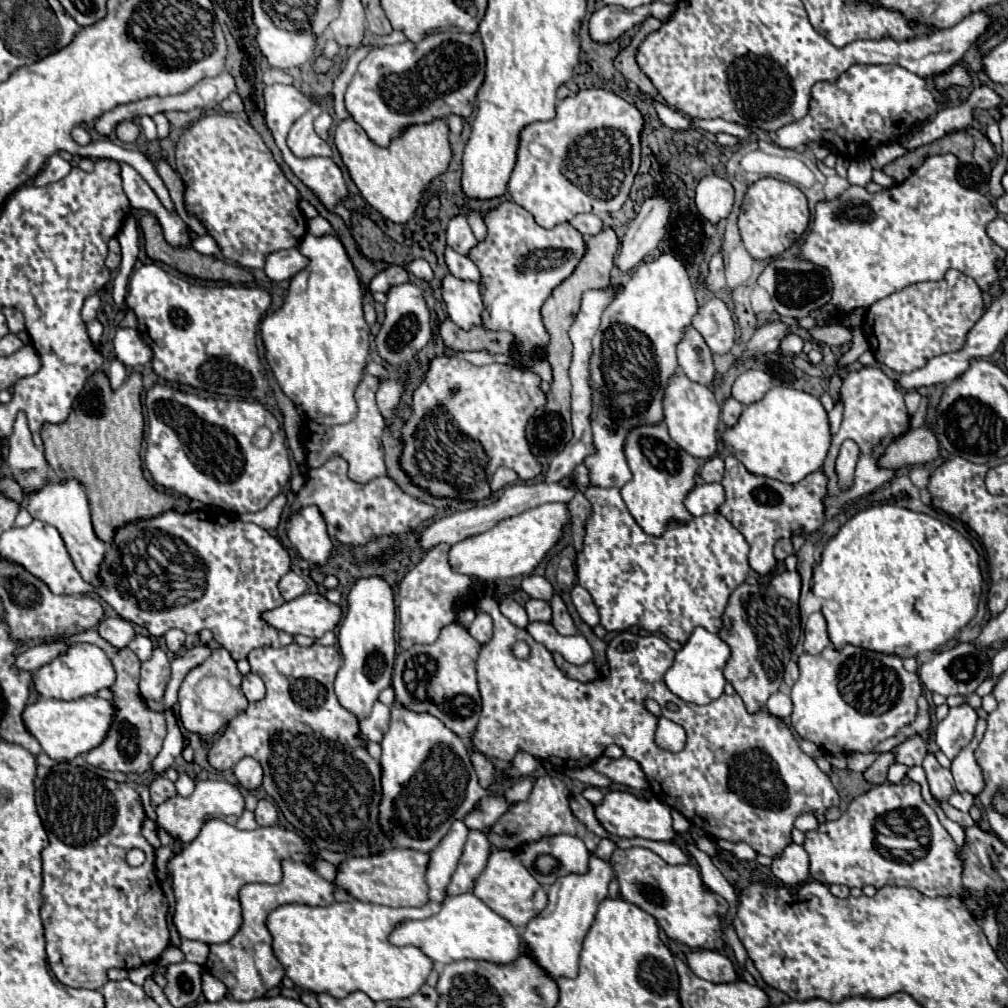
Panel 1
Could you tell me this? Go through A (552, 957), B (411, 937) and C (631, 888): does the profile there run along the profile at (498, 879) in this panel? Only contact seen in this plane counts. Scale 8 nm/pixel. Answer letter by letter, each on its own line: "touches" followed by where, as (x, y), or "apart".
A: touches (540, 911)
B: touches (495, 911)
C: apart

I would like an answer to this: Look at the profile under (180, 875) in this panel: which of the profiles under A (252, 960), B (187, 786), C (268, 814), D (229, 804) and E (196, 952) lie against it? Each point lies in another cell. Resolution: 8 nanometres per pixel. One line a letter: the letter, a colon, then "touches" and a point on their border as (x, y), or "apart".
A: touches (261, 883)
B: apart
C: touches (268, 825)
D: touches (203, 824)
E: touches (196, 940)

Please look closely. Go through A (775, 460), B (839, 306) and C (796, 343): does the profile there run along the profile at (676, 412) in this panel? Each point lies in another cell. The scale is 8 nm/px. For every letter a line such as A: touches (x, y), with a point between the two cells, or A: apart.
A: touches (719, 438)
B: apart
C: apart

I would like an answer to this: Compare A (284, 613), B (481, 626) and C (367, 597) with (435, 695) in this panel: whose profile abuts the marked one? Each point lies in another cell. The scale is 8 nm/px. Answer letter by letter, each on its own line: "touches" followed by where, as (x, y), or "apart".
A: apart
B: touches (474, 637)
C: touches (393, 667)

